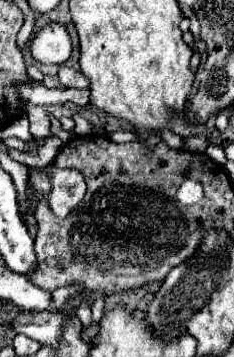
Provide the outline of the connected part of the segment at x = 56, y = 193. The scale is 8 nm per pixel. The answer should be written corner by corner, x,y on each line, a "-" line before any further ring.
47,167
45,171
49,171
53,183
53,189
49,193
49,205
55,215
65,218
81,203
81,197
85,197
87,191
85,179
79,171
53,169
53,167

